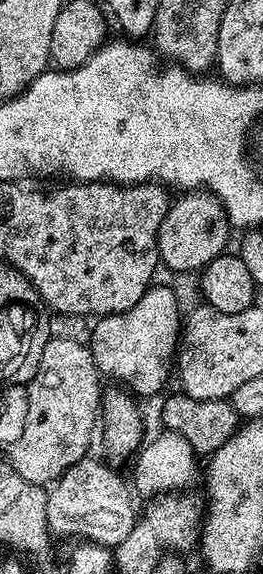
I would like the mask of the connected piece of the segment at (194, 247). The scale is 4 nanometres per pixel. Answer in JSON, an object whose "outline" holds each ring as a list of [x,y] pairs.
{"outline":[[[187,191],[176,196],[159,228],[157,247],[160,262],[166,268],[182,273],[201,271],[228,248],[233,226],[219,198],[203,191]]]}

